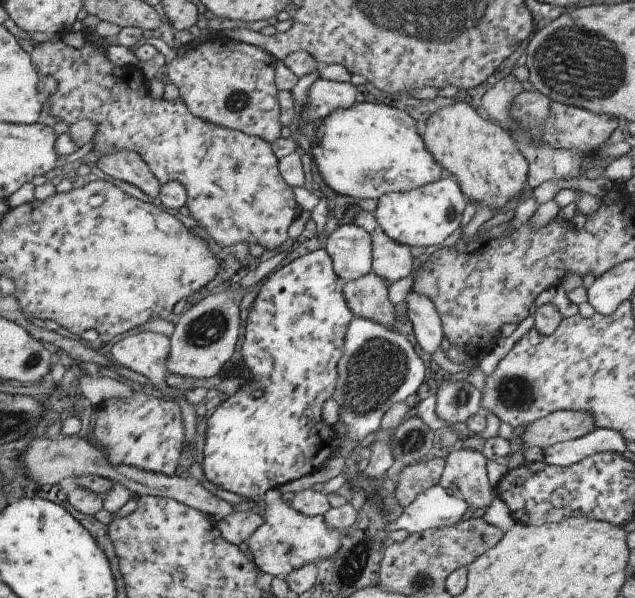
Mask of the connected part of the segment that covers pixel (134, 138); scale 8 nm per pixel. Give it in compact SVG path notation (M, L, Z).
M82 29L52 35L34 45L30 52L38 73L43 77L55 77L58 82L57 90L48 100L43 100L50 105L49 114L69 126L84 120L97 126L88 158L97 160L119 151L135 151L163 185L169 181L182 182L188 192L186 206L190 215L217 244L233 248L237 242L257 243L271 252L285 244L300 208L293 187L283 180L279 172L279 160L270 142L194 115L181 96L174 100L152 98L148 82L141 78L138 68L117 66L107 58L107 50L109 46L105 42L93 42L89 31Z

